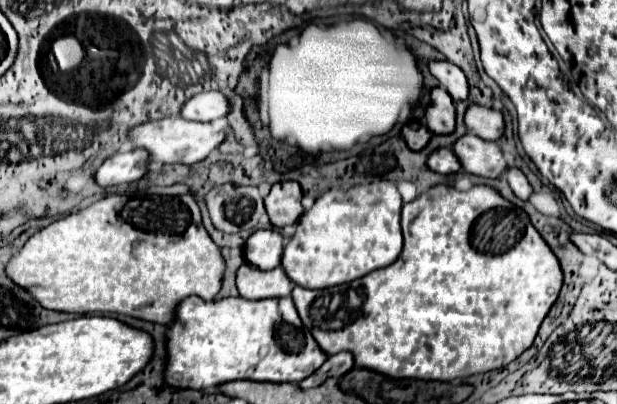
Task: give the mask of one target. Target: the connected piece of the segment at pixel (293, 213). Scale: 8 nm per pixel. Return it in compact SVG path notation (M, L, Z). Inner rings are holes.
M295 181L275 183L263 203L271 225L279 229L285 225L293 225L303 215L301 187Z

